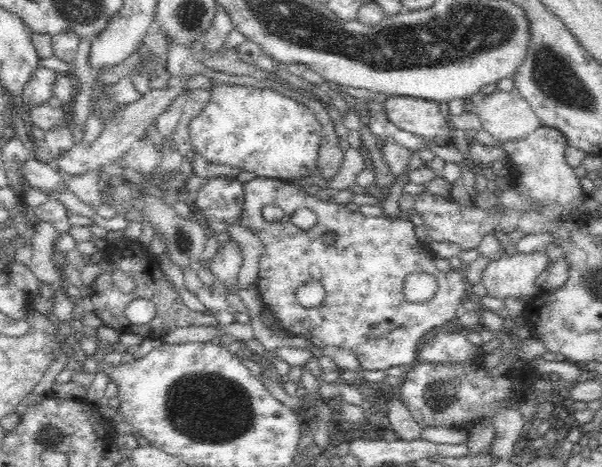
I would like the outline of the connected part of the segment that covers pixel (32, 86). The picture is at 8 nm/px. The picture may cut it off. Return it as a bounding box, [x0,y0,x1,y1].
[22,67,57,119]

